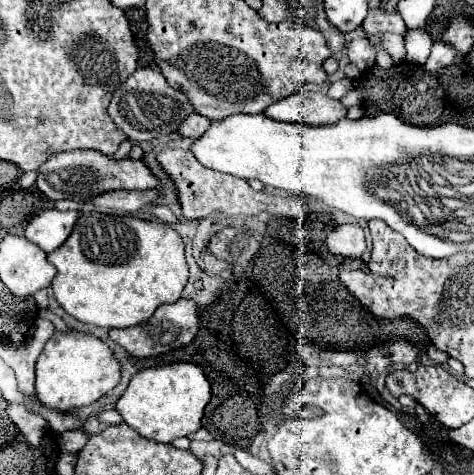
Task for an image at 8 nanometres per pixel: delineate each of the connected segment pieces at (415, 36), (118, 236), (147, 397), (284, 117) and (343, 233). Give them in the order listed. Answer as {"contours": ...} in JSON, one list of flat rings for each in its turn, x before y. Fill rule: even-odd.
{"contours":[[[409,30,405,34,405,50,407,50,407,60,413,64,425,64,429,58,433,38,425,30]],[[87,212,87,214,81,214,77,218,77,224,71,232,71,236,51,254,47,254,47,260,49,264,53,264,57,268,57,276,53,278,51,282,51,288,53,288,53,296,55,300,59,302,59,306,71,314,73,318,85,322,85,324,95,324,95,326,101,326,101,328,131,328,135,324,141,324,145,320,149,320,155,312,155,308,159,304,169,304,169,302,175,302,181,298,181,292,187,284,187,278,189,278,189,268,187,268,187,260,185,260,185,246,183,246,183,238,165,222,147,222,147,220,139,220,139,218,113,218,109,214,99,214,99,212]],[[169,364,137,372,125,394,117,400,117,412,143,438,155,442,173,442,201,428,201,418,211,400,211,386,197,364]],[[295,92,265,110,265,116,279,122,297,124,333,124,347,114,347,108,321,92]],[[355,224,335,226,327,236,327,246,329,246,331,254,361,258,361,254,365,252,363,228,355,226]]]}

